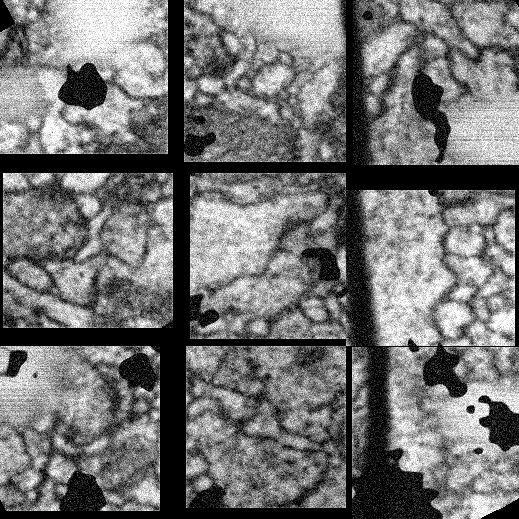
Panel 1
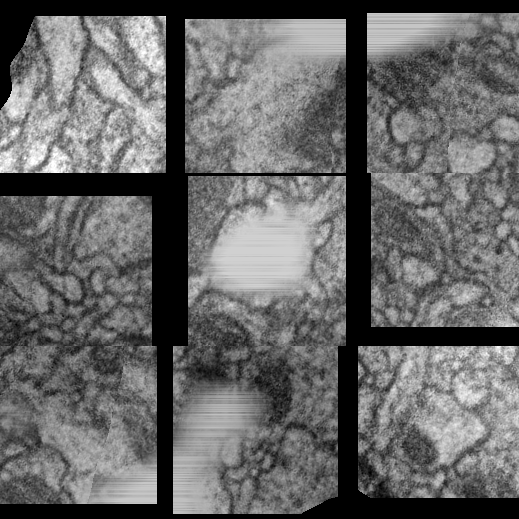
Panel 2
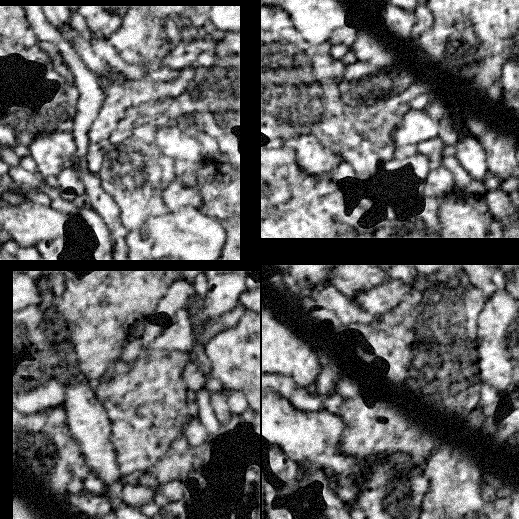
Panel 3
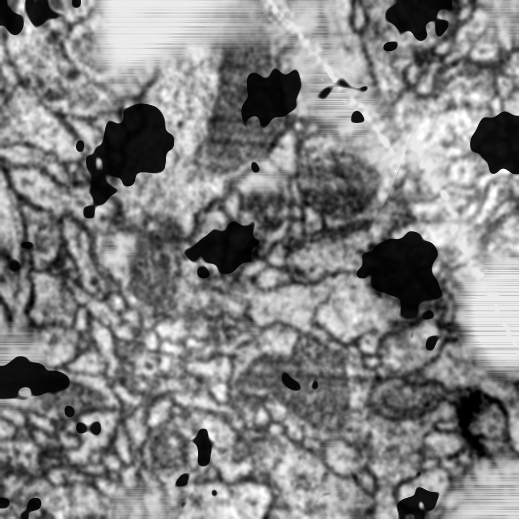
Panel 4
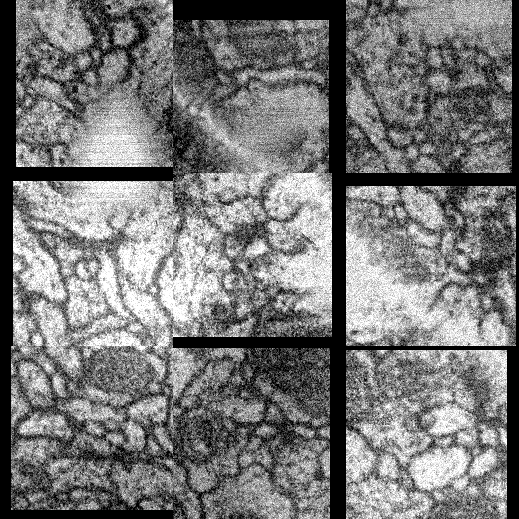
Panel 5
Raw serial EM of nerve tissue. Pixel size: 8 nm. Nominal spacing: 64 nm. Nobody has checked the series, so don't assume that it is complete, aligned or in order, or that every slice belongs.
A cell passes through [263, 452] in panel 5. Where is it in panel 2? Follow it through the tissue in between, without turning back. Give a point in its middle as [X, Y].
[469, 386]

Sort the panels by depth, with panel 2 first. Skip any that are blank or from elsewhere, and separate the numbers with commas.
2, 4, 3, 5, 1

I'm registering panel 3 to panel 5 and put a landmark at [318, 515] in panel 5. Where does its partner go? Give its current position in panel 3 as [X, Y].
[268, 228]

